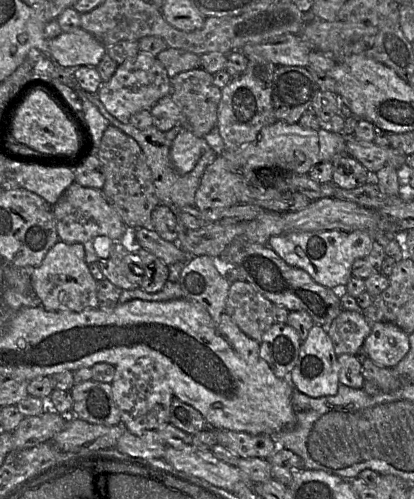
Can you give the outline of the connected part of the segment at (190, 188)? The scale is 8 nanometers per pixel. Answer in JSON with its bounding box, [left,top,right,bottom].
[85,92,216,208]

